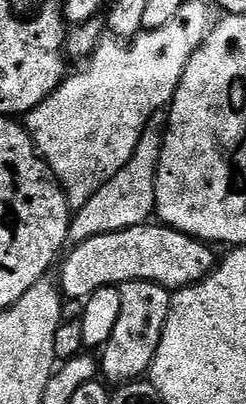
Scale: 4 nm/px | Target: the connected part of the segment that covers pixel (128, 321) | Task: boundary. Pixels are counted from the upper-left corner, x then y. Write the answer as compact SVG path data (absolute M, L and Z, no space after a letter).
M122 282L118 289L121 298L120 316L108 342L101 347L102 377L114 384L142 379L150 371L165 332L165 324L171 315L173 297L172 291L152 282Z

